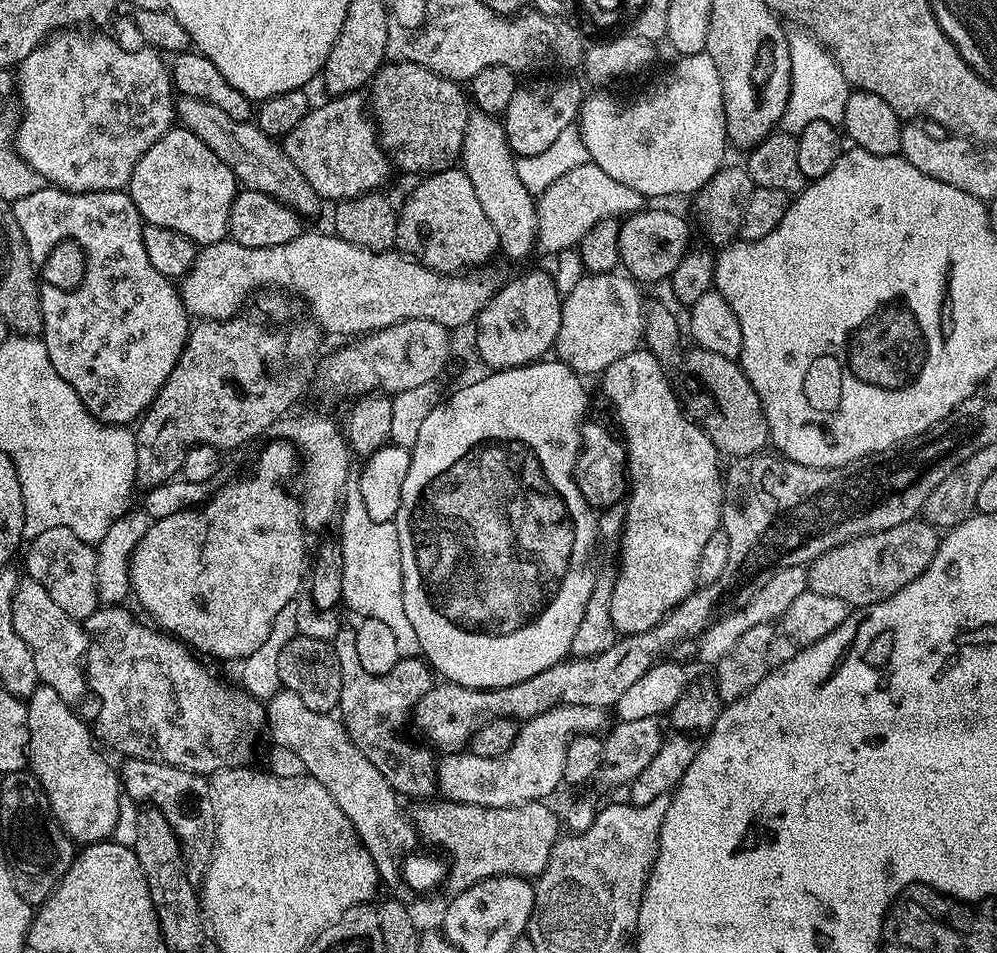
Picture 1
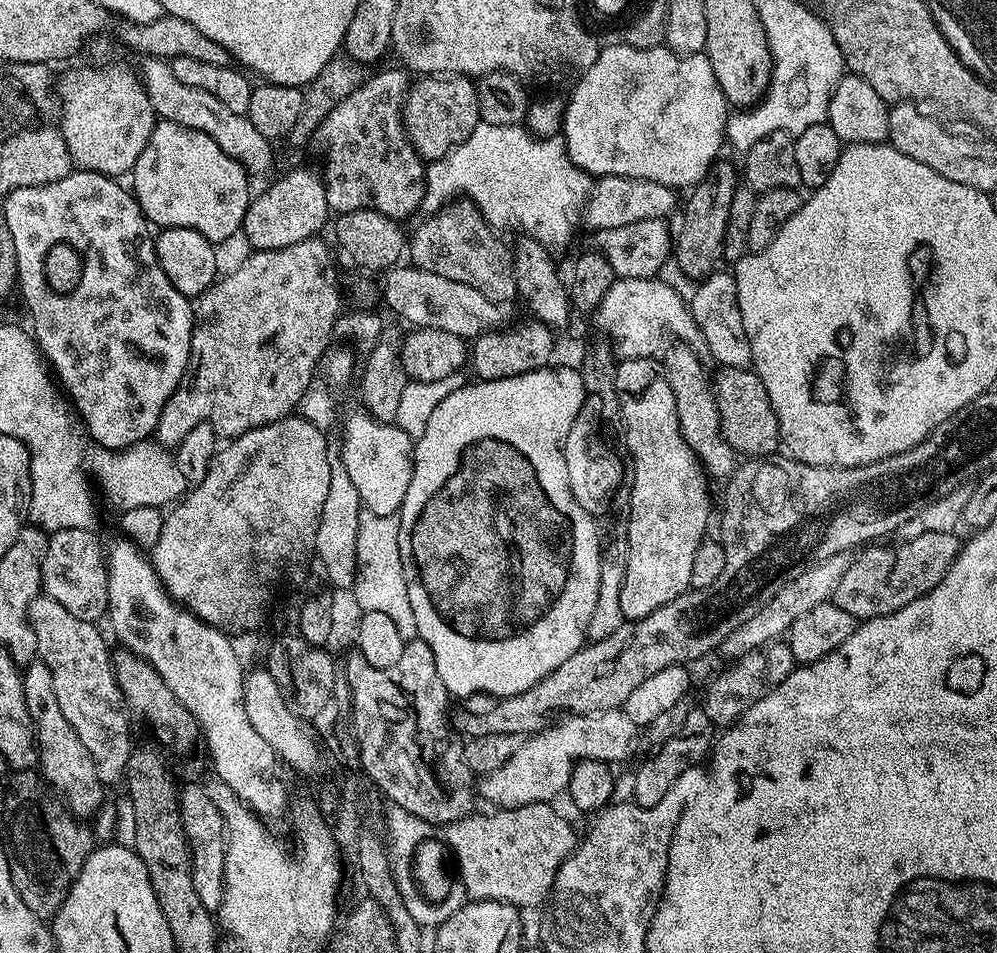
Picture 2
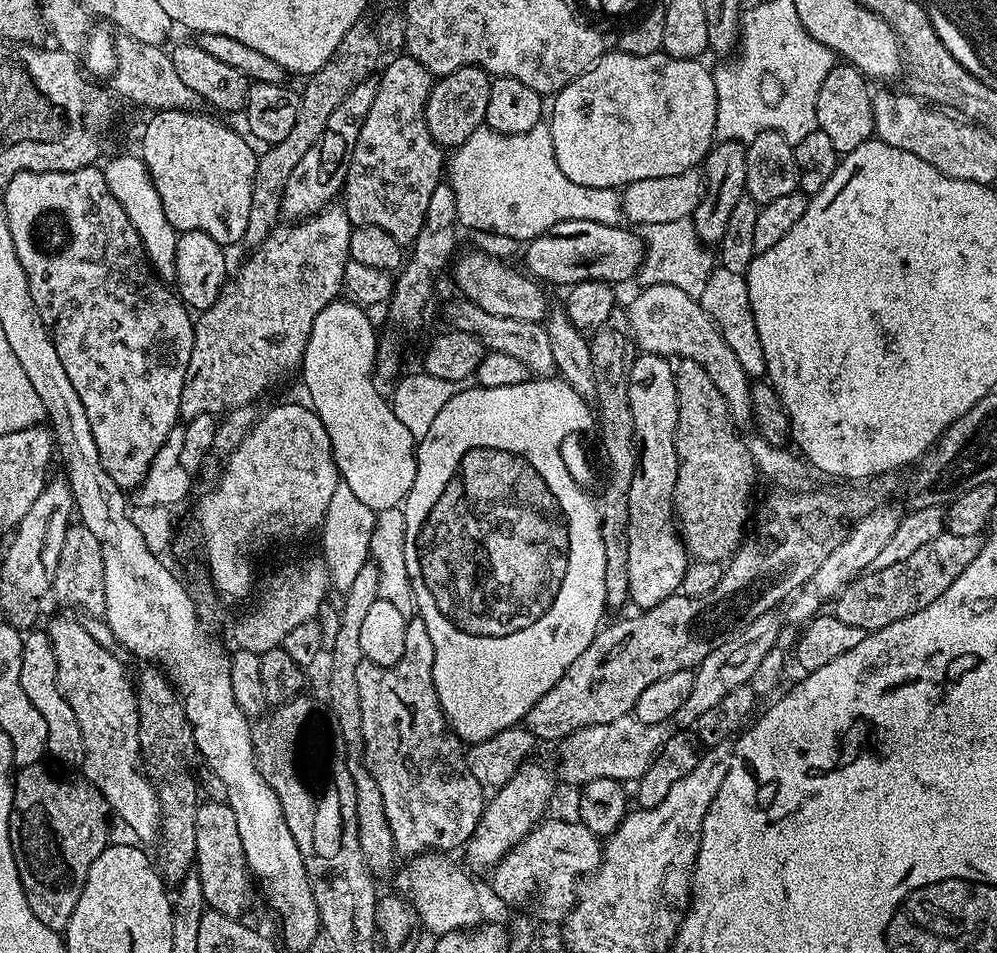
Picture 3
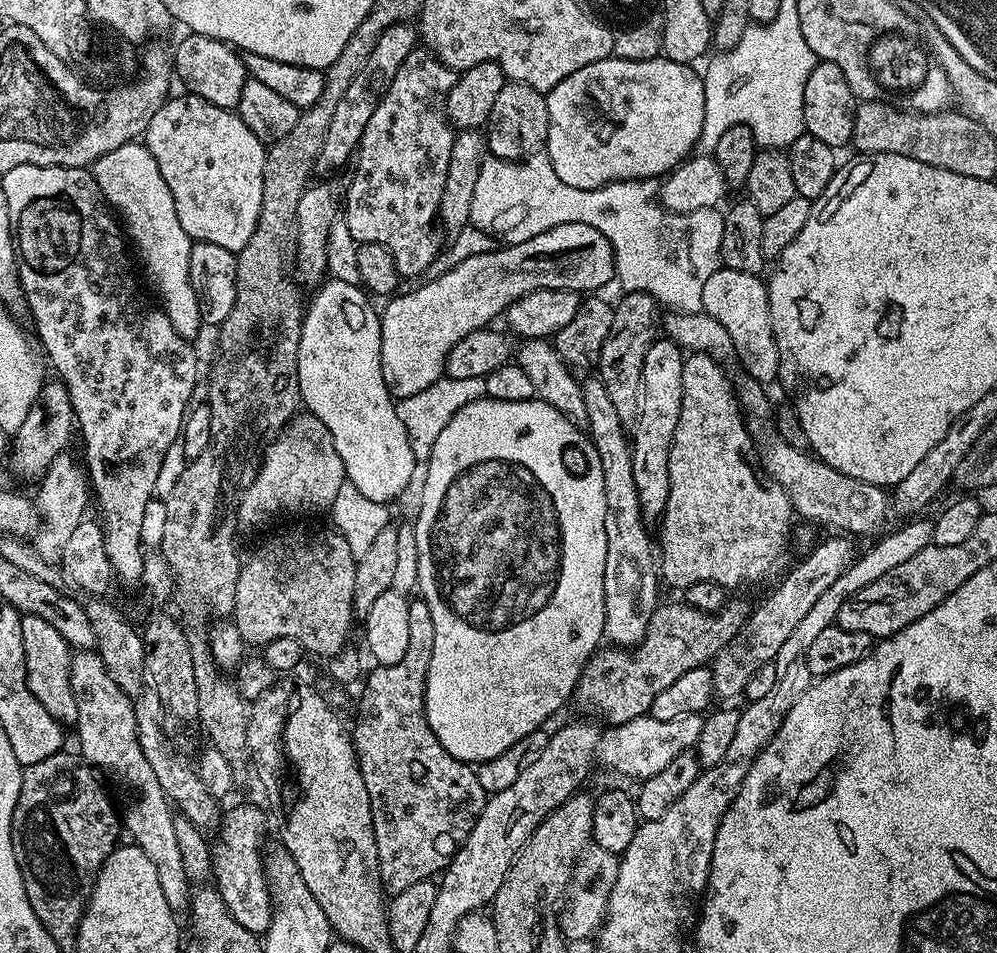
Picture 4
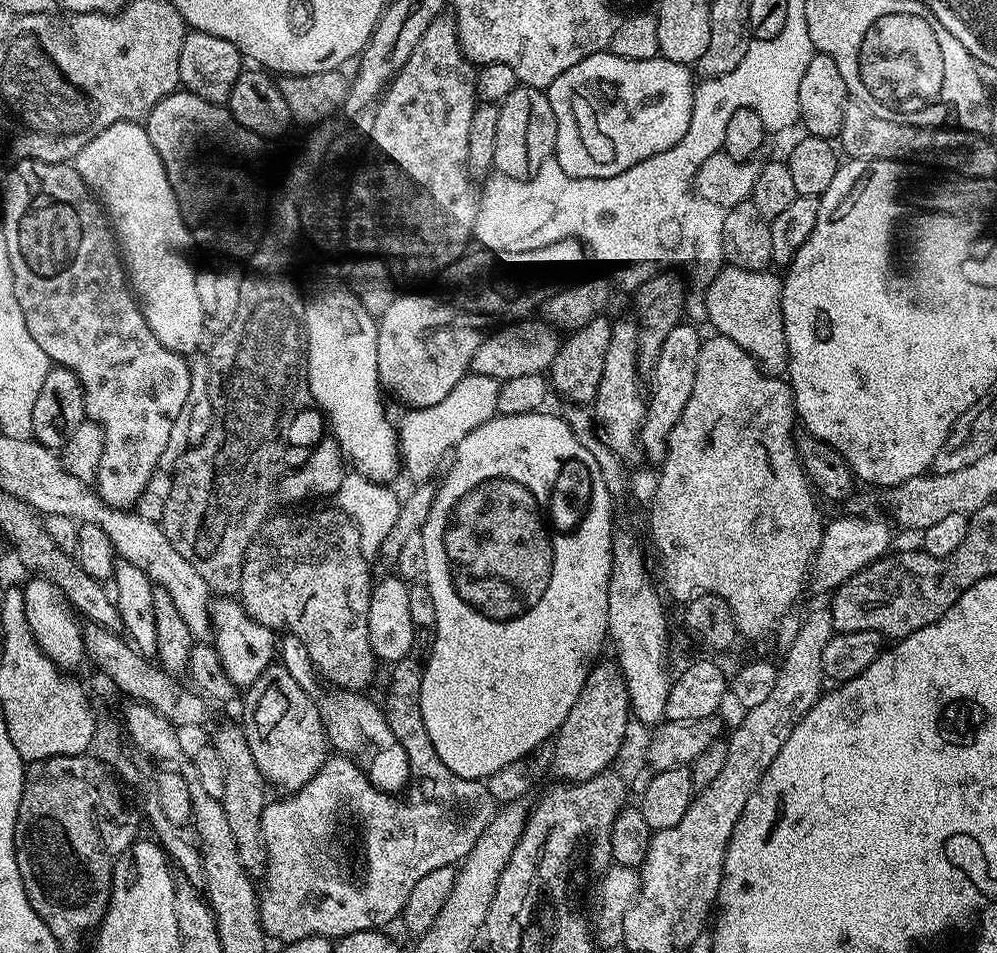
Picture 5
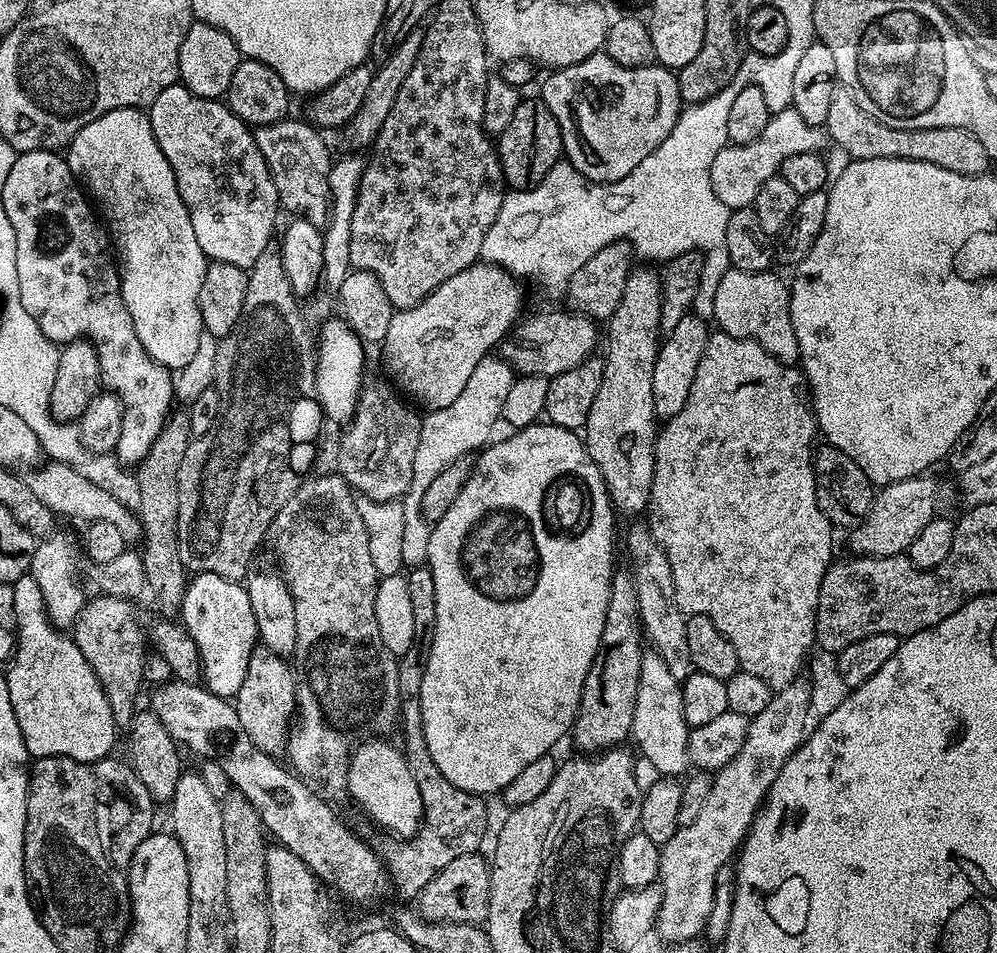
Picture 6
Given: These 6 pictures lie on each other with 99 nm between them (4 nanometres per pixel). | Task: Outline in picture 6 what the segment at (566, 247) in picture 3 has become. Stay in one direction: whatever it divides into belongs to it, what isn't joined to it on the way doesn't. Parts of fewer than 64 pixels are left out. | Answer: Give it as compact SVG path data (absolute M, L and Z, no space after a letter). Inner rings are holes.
M477 262L454 274L454 278L442 282L442 286L438 286L438 290L431 292L420 304L393 311L390 327L386 329L386 338L382 341L384 368L389 372L387 375L394 381L395 387L409 401L417 400L424 410L431 410L450 406L450 402L454 402L454 398L462 394L470 374L474 374L474 366L485 360L503 341L521 315L520 303L523 302L524 296L520 292L512 292L512 283L514 277L505 268Z

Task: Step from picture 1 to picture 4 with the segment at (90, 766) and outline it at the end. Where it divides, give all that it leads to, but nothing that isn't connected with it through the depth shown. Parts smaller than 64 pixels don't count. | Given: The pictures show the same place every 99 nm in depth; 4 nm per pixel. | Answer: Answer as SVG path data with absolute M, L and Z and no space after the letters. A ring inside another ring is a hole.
M22 615L22 650L26 654L26 682L31 694L49 711L50 715L63 726L75 725L78 718L78 702L74 702L74 690L70 686L70 666L73 649L46 622L37 616Z

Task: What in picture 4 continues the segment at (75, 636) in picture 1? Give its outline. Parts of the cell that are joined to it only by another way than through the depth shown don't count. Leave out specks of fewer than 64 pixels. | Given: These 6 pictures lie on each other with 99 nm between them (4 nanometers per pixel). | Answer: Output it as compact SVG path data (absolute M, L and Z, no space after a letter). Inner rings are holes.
M80 650L73 655L70 686L74 690L74 702L78 702L74 728L80 731L79 755L97 769L105 768L122 783L136 788L136 801L129 806L128 813L123 813L123 827L132 835L129 836L131 843L140 848L150 862L154 862L162 894L166 894L166 906L170 906L173 914L187 913L190 883L182 870L182 853L178 850L177 835L174 834L174 808L162 786L158 786L158 778L154 778L154 769L150 767L150 762L146 762L142 746L138 746L134 706L130 698L126 698L118 682L110 678L100 653L95 650Z

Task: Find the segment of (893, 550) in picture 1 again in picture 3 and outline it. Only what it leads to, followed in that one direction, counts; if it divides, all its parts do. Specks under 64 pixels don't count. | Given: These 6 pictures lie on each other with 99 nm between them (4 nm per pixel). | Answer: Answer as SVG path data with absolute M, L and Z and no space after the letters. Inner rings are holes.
M946 530L942 534L938 534L938 538L934 538L934 542L926 542L926 546L914 550L914 554L910 554L910 558L906 558L906 562L897 562L895 566L869 570L863 576L851 580L834 601L834 607L836 607L834 615L842 622L847 622L849 626L858 626L867 634L882 630L882 626L890 626L890 622L898 622L898 618L918 614L918 610L926 610L926 606L930 606L930 602L934 602L938 598L938 594L950 590L954 578L958 578L958 574L962 574L962 570L966 570L966 566L970 566L970 562L974 562L974 558L978 558L981 543L980 536L959 536L950 534Z

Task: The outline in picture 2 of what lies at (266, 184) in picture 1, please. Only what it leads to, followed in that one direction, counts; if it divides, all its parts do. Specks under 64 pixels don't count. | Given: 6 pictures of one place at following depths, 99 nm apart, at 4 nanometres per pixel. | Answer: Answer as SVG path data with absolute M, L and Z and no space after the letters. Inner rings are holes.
M143 57L142 66L138 68L139 75L147 90L151 106L159 119L174 122L176 125L186 126L187 129L198 130L214 138L219 147L226 154L230 154L244 167L245 172L268 172L272 168L274 152L273 143L255 129L247 116L234 113L227 105L219 101L214 94L206 90L195 89L194 86L185 86L175 77L169 61L156 57Z

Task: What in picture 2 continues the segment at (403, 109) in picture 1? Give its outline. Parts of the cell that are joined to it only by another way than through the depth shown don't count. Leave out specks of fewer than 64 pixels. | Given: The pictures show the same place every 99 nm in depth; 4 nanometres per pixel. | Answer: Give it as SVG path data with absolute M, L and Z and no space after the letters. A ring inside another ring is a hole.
M428 74L411 85L408 97L404 99L404 128L408 132L408 140L416 148L421 160L431 162L438 158L446 158L450 150L462 146L470 134L474 134L474 126L482 123L478 114L478 94L475 83L469 77L459 74L449 78L444 74Z

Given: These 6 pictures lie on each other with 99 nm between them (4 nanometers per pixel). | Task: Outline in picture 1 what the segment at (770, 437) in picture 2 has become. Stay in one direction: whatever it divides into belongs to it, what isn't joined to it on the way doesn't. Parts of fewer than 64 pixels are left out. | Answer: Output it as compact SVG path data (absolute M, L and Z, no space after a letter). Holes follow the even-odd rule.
M699 346L693 347L685 355L682 361L682 373L684 372L684 392L688 397L683 397L682 404L687 415L701 430L714 442L717 452L724 458L739 458L741 456L754 456L763 453L769 447L770 437L766 414L762 410L762 402L750 386L750 378L740 369L739 363L730 358L722 358L722 354L714 354L710 350Z

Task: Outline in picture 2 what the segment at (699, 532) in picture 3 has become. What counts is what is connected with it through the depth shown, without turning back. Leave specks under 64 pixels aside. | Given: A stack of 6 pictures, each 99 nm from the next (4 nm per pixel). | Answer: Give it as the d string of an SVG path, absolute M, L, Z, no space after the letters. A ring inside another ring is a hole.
M672 342L663 349L662 363L666 382L670 382L670 394L674 394L674 406L678 414L680 429L690 450L700 461L709 477L727 478L731 476L738 467L738 456L724 441L724 436L720 432L716 396L712 393L710 376L704 373L705 361L689 344Z

